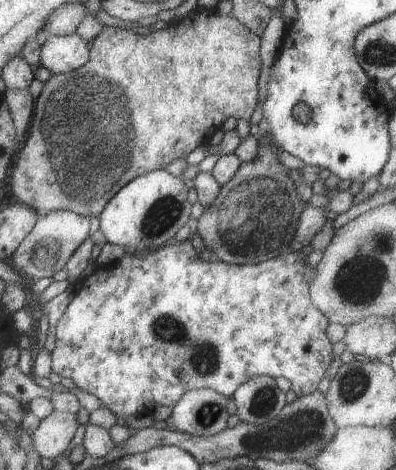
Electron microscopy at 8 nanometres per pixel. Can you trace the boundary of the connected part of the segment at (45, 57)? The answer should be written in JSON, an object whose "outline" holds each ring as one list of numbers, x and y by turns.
{"outline":[[81,34,51,36,43,44,41,62,53,73,70,73,84,67,92,59,89,41]]}

